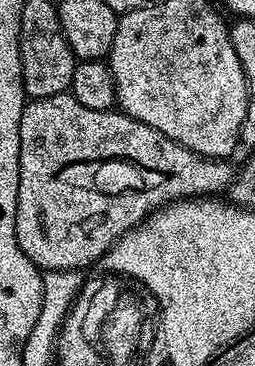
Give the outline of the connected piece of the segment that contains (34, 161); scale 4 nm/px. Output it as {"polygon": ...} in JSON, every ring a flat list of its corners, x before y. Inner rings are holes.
{"polygon":[[70,93,42,97,41,99,28,99,24,104,22,121,20,122,20,180,18,181,18,201,16,202,16,236,18,245,34,265,44,271,79,271,88,269,91,263,99,264,104,255,117,243,124,234,140,226,149,215,181,201,199,199,201,197,216,197,227,192,234,180,231,162,228,159,207,159,205,155,194,153,186,149,178,141,158,133,158,129,150,129,142,121,124,114,119,109,99,111,86,109]]}

